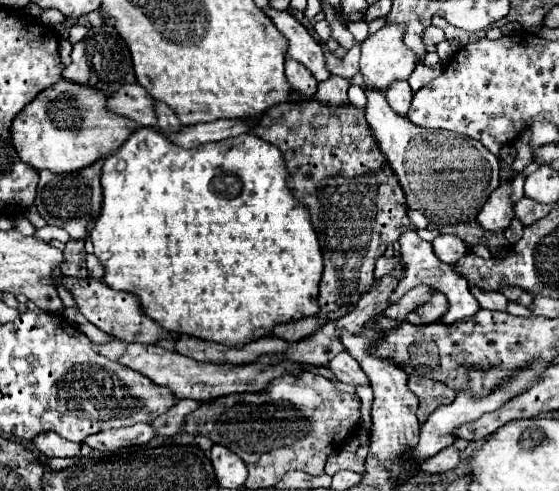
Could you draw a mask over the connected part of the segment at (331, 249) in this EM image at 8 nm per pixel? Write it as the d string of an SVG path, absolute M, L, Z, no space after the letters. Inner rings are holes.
M315 99L289 101L271 107L253 131L263 141L277 145L283 153L289 171L289 189L309 209L313 229L323 247L325 271L321 289L325 315L277 325L271 333L285 341L299 341L321 329L329 319L351 313L355 301L375 281L375 261L385 253L387 245L399 239L403 229L415 229L415 225L407 217L403 189L371 133L363 109L355 105L325 105Z

